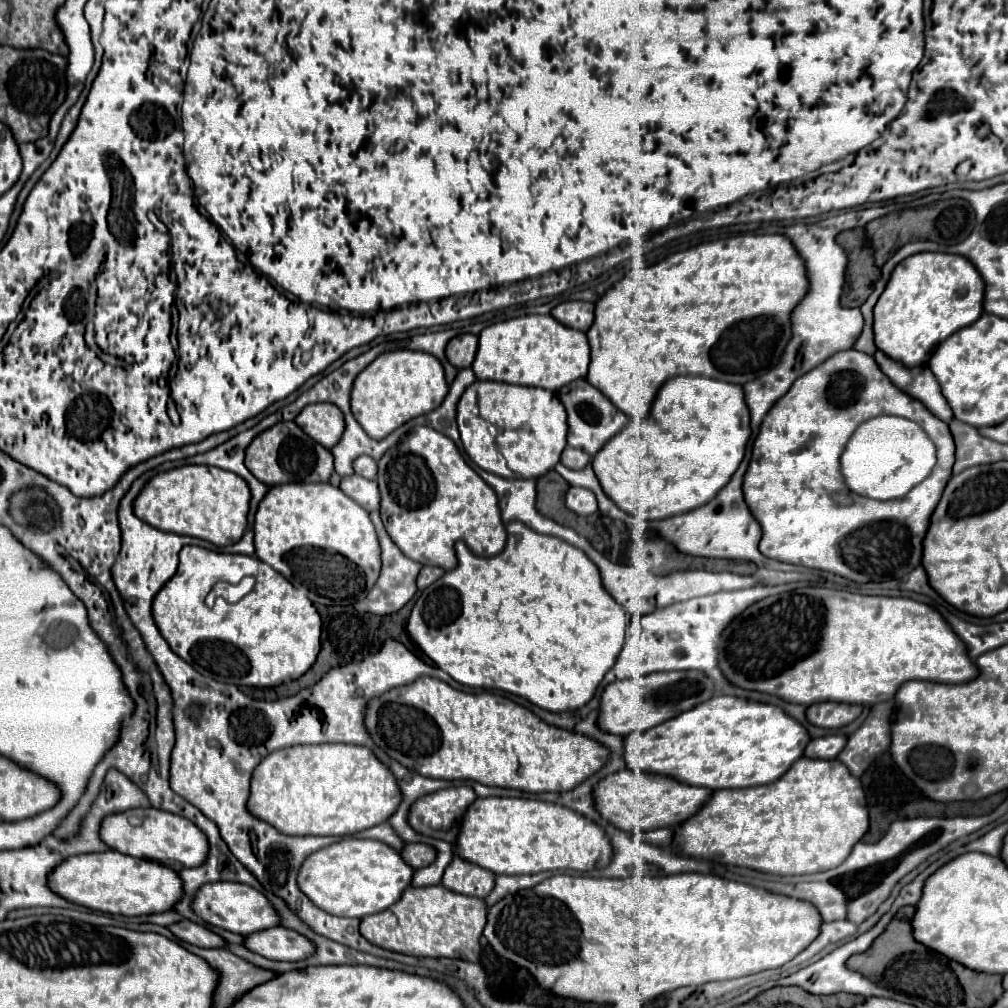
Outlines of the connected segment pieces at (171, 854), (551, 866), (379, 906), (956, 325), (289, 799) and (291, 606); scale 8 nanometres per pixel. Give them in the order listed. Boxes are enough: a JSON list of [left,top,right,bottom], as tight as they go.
[[99,808,207,866],[455,798,613,874],[299,838,413,918],[873,252,983,368],[247,743,399,836],[153,546,321,688]]

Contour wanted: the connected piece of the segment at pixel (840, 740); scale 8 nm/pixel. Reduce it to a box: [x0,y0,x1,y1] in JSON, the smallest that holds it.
[803,734,847,760]

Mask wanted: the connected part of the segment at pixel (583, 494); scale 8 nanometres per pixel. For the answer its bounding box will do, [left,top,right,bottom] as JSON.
[565,488,597,514]

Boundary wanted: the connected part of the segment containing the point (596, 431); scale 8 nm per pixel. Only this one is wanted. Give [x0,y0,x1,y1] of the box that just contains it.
[557,378,627,454]

